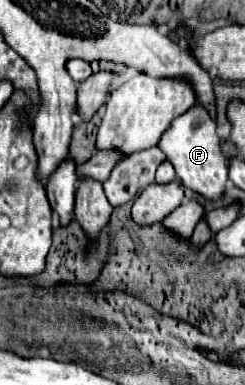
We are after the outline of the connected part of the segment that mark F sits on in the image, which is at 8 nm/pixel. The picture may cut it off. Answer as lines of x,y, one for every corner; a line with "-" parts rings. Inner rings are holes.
196,104
194,108
190,108
190,112
184,112
182,116
178,116
168,128
166,136
162,136
158,146
166,152
184,188
194,190
206,200
218,200
224,196
228,186
228,160
224,158
220,148
216,122
210,120
210,116
206,116
204,108
198,108

